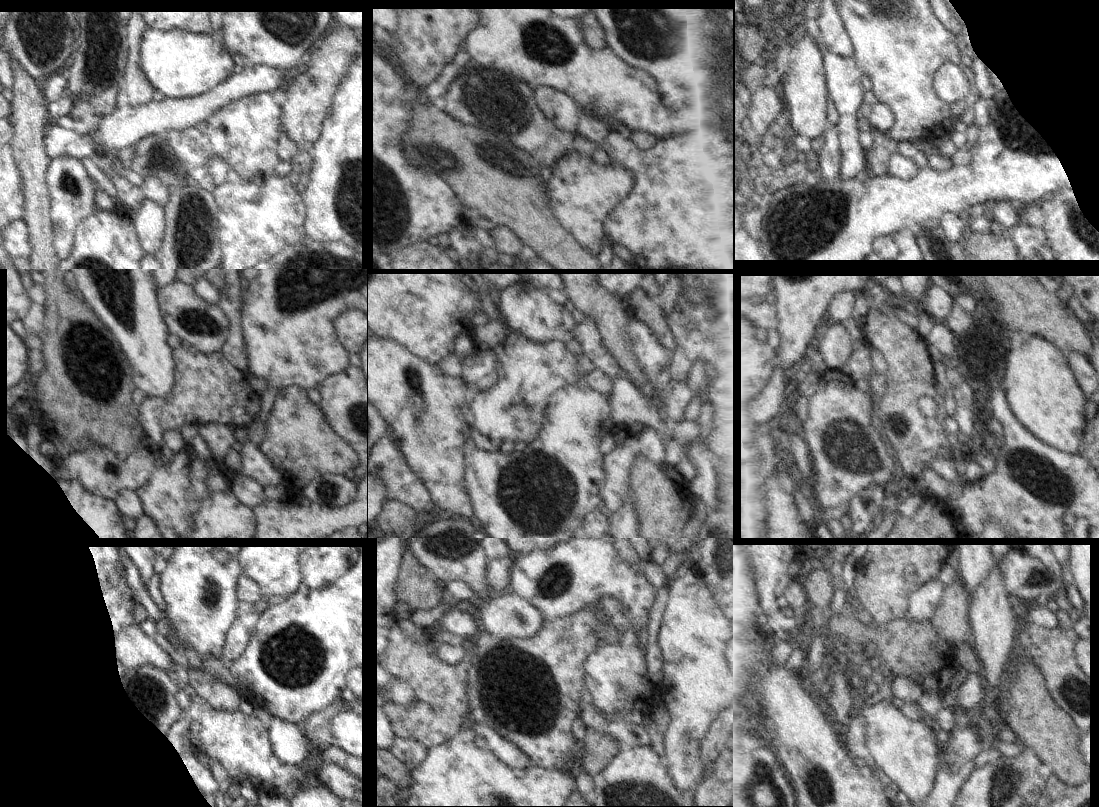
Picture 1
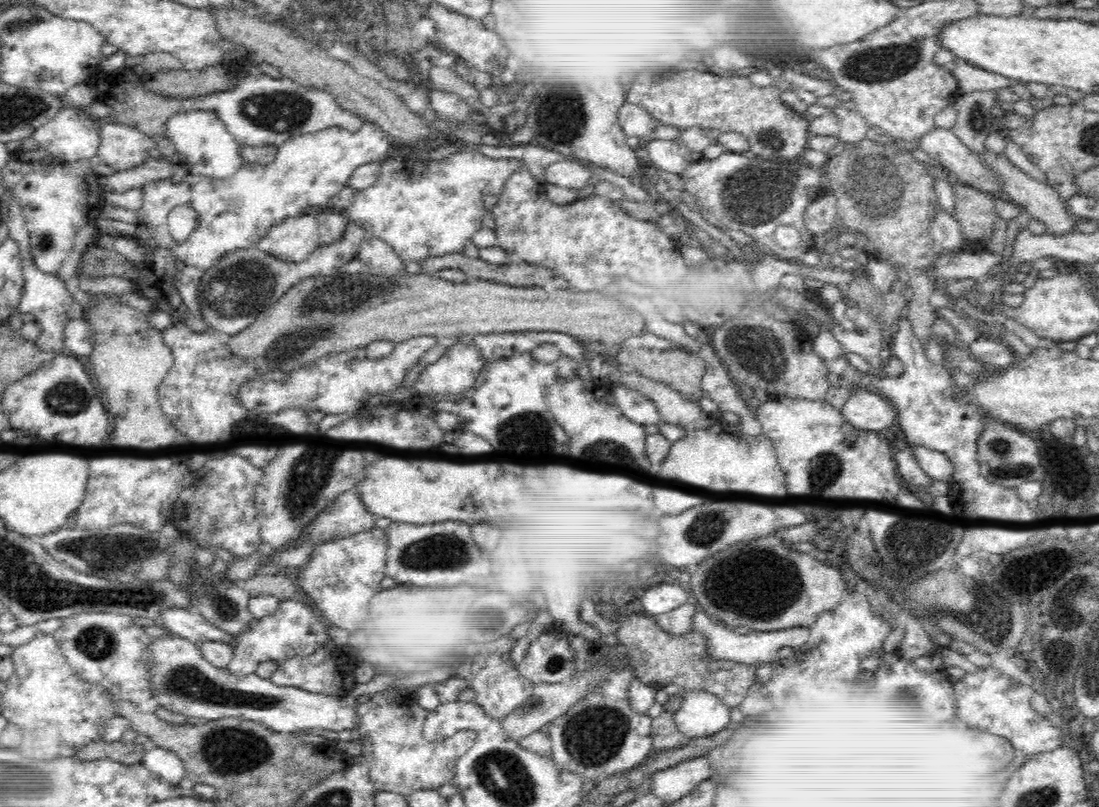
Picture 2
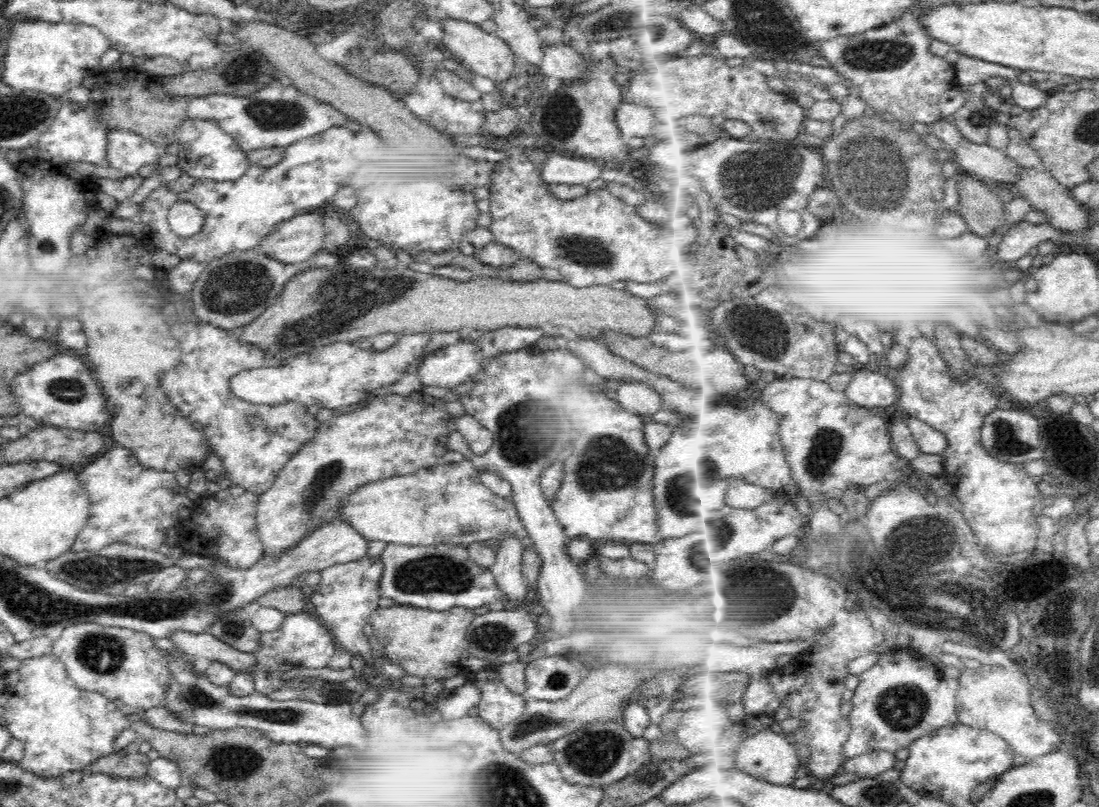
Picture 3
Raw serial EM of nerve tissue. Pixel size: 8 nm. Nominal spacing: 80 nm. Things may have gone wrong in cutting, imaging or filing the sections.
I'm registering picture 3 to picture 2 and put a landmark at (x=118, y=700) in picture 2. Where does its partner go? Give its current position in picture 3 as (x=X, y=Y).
(x=119, y=711)

